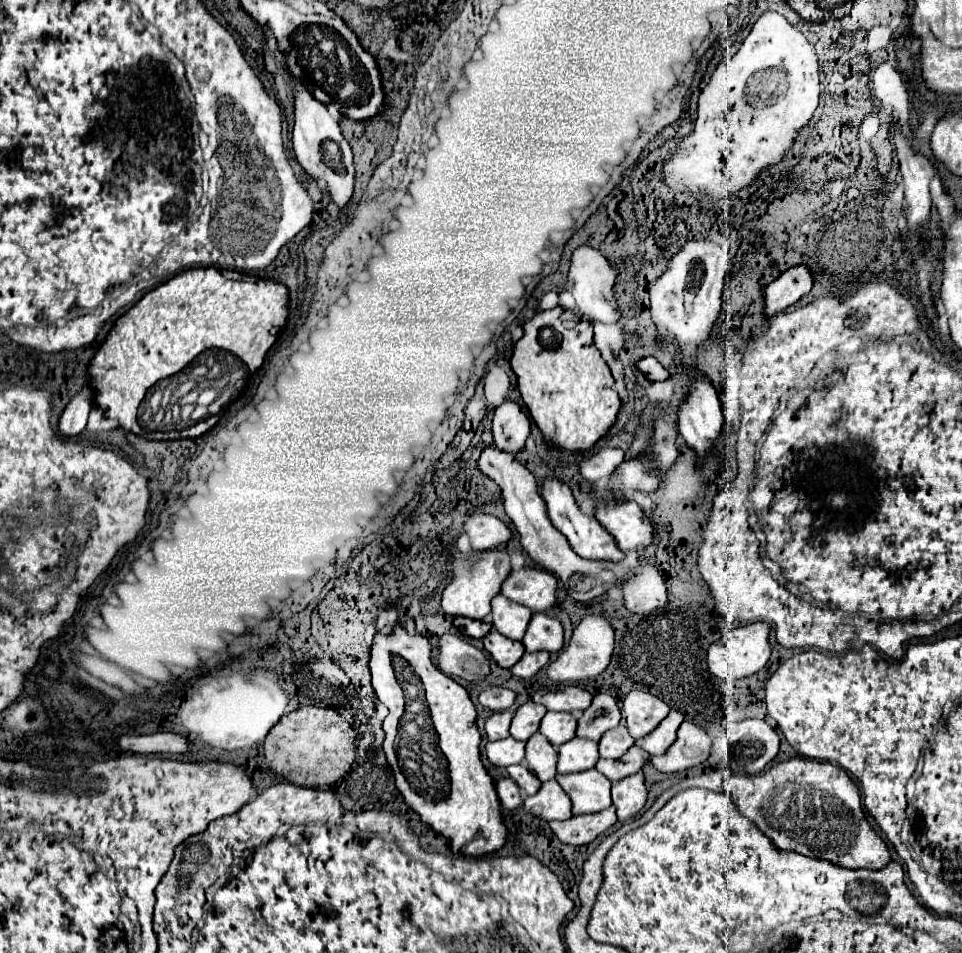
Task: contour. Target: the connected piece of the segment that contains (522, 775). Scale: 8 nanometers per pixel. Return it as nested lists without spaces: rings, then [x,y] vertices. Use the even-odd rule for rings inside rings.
[[[517,764],[517,766],[509,766],[507,768],[509,772],[509,778],[513,778],[513,782],[525,792],[525,794],[535,794],[541,786],[541,782],[523,766],[523,764]]]

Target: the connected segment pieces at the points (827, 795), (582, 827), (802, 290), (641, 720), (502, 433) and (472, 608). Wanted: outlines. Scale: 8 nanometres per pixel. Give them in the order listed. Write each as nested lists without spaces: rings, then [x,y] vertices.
[[[791,758],[759,774],[743,776],[743,816],[785,852],[827,860],[843,868],[881,870],[891,854],[881,836],[869,826],[857,784],[847,772],[829,762]]]
[[[611,806],[611,808],[597,812],[597,814],[571,816],[569,820],[563,820],[563,822],[553,820],[553,822],[549,822],[549,826],[563,844],[583,846],[583,844],[593,842],[599,834],[609,830],[615,822],[617,822],[615,806]]]
[[[799,264],[783,272],[775,282],[771,282],[765,290],[765,314],[775,316],[781,310],[789,308],[797,300],[801,300],[813,288],[811,272]]]
[[[633,690],[623,700],[623,716],[627,722],[627,730],[631,738],[645,738],[651,730],[659,726],[659,722],[669,714],[669,706],[641,690]]]
[[[507,398],[495,408],[493,436],[497,448],[507,452],[519,452],[525,446],[529,430],[529,418],[515,400]]]
[[[477,550],[475,562],[469,560],[469,554],[453,552],[453,578],[443,590],[441,606],[449,616],[467,616],[473,620],[483,620],[491,612],[491,600],[495,594],[499,594],[503,580],[511,572],[509,554],[505,550]]]

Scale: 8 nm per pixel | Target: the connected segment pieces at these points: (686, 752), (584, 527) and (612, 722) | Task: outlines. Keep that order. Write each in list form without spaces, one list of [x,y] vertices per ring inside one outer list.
[[[685,720],[679,726],[677,740],[663,756],[653,756],[651,764],[665,774],[689,770],[709,758],[711,752],[711,736],[701,726]]]
[[[545,478],[541,480],[541,496],[545,500],[547,506],[547,514],[551,518],[551,524],[569,540],[571,548],[583,556],[583,558],[591,558],[591,560],[611,560],[611,562],[619,562],[625,558],[625,554],[621,550],[617,550],[617,542],[613,542],[613,538],[609,536],[609,532],[591,516],[583,514],[571,494],[571,488],[557,480],[557,478]]]
[[[597,694],[593,704],[577,720],[577,736],[597,742],[609,728],[615,728],[619,720],[621,712],[617,700],[609,694]]]

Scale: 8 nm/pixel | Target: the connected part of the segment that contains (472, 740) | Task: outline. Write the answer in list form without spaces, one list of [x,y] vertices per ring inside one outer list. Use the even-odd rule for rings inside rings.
[[[401,622],[385,626],[375,634],[369,670],[377,698],[389,708],[383,720],[383,750],[405,804],[415,810],[431,830],[449,840],[453,854],[483,856],[499,850],[507,840],[507,828],[503,824],[495,784],[479,758],[481,734],[475,726],[477,712],[467,690],[433,664],[429,638],[417,632],[409,634]],[[395,656],[407,660],[421,680],[421,692],[413,692],[411,700],[395,678]]]

